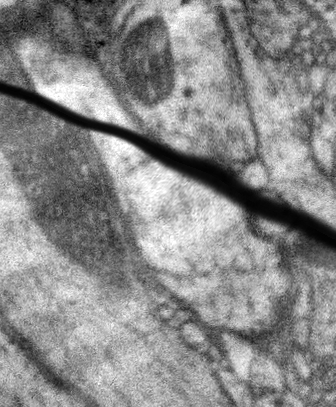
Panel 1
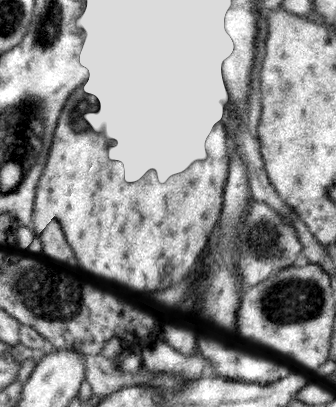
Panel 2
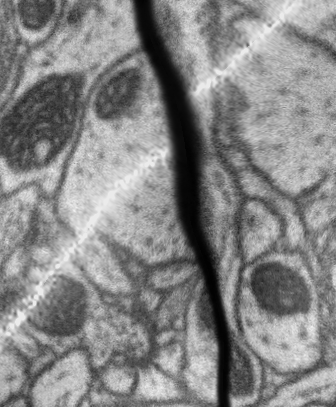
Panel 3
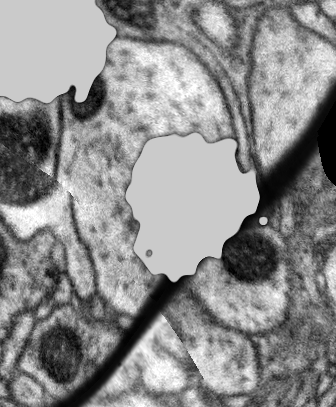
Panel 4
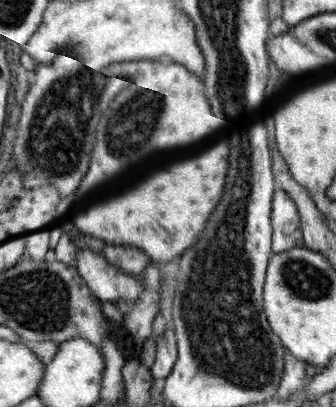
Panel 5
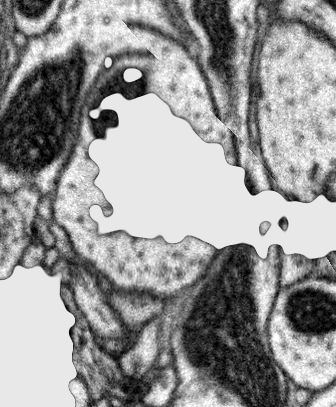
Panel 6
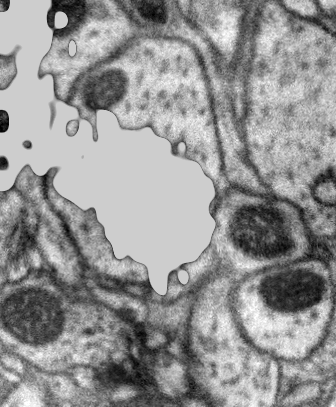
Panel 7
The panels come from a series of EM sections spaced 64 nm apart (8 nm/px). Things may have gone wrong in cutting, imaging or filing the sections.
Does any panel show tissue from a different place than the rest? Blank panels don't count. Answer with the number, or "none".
1

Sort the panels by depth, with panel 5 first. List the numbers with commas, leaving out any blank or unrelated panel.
5, 6, 3, 2, 7, 4

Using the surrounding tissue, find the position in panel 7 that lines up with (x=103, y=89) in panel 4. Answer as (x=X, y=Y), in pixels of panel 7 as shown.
(x=121, y=86)

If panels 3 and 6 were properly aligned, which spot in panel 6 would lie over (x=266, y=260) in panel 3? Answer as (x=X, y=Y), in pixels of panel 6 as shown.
(x=302, y=286)

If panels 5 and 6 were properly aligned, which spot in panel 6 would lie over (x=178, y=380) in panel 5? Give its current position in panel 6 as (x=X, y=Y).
(x=178, y=404)

